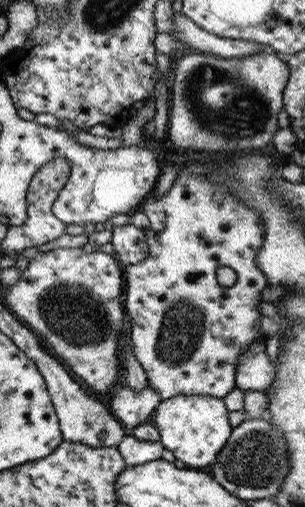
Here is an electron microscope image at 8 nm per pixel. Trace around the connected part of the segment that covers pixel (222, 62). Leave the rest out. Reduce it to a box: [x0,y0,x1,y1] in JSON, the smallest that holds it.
[164,50,289,151]

